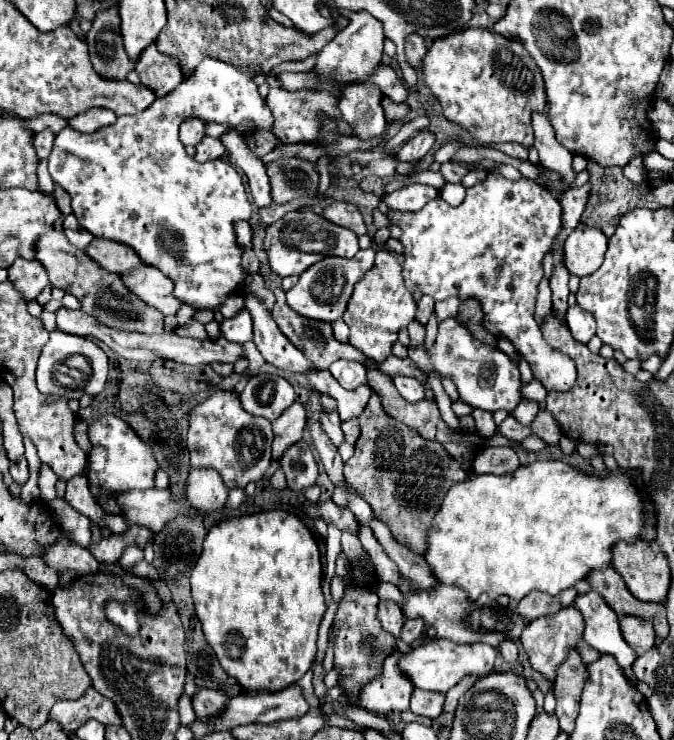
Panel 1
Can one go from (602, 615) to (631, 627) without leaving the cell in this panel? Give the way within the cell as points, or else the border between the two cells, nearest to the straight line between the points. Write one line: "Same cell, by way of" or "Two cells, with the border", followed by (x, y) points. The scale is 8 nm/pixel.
Two cells, with the border (619, 616), (619, 624), (622, 635), (624, 636), (626, 643), (628, 643), (628, 645), (630, 645), (630, 647), (639, 656)

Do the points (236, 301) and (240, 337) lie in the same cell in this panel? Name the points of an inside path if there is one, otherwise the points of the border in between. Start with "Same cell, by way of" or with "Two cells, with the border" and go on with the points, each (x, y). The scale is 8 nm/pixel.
Two cells, with the border (225, 318), (231, 319), (232, 317), (236, 317), (236, 315), (238, 315), (238, 313), (240, 313), (240, 311), (245, 308)

